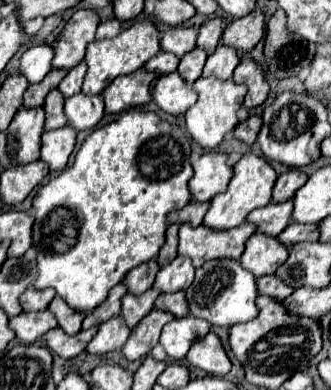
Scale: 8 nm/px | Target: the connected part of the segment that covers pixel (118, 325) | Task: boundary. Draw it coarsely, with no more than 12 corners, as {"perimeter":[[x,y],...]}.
{"perimeter":[[121,316],[103,322],[87,352],[107,354],[129,338]]}

